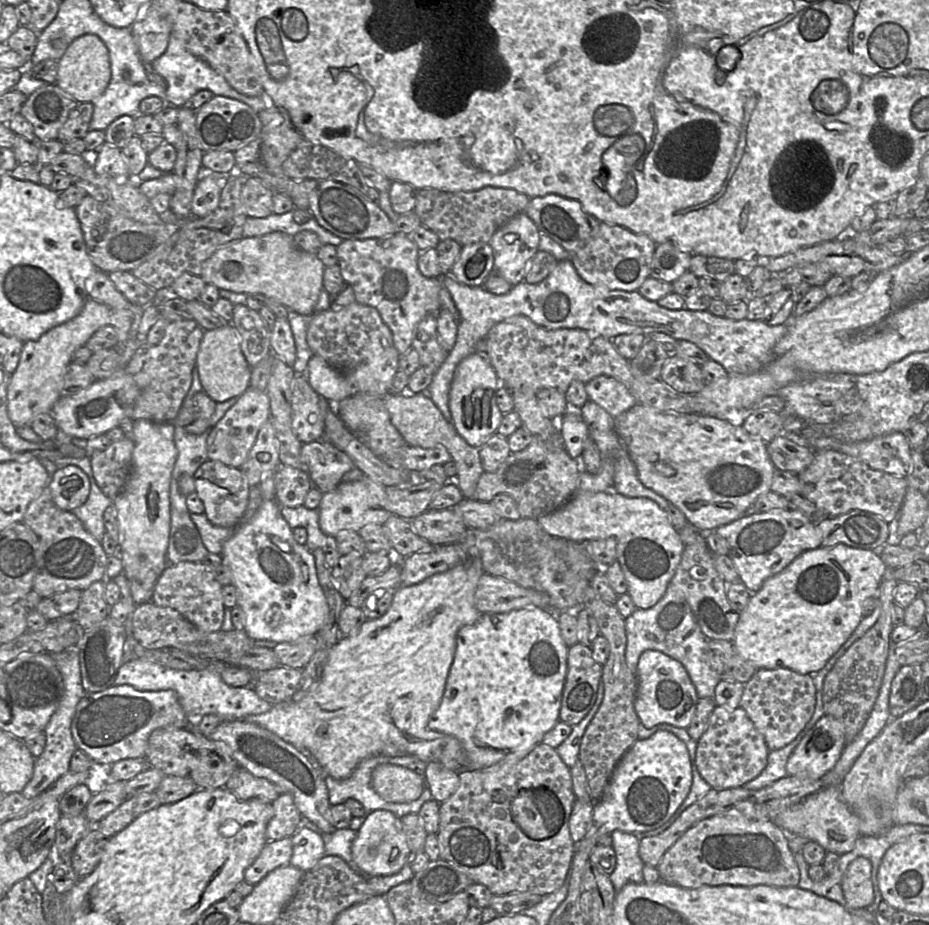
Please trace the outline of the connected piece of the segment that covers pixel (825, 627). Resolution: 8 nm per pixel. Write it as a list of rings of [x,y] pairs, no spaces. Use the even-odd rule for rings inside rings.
[[[837,544],[833,547],[819,547],[803,552],[781,572],[766,579],[758,592],[752,593],[747,606],[739,613],[739,620],[732,640],[734,647],[744,660],[748,661],[757,669],[787,668],[799,674],[817,673],[847,641],[859,625],[863,618],[863,603],[869,597],[877,597],[879,585],[883,579],[886,567],[885,563],[875,551],[853,548],[845,544]]]

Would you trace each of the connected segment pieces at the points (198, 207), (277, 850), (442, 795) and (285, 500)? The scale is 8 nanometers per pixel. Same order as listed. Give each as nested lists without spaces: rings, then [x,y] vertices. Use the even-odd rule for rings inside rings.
[[[201,167],[191,201],[193,217],[207,216],[218,207],[222,189],[227,181],[227,175],[205,171],[204,167]]]
[[[290,837],[268,841],[258,857],[245,870],[244,881],[256,885],[274,869],[290,865],[292,853],[293,844]]]
[[[430,762],[426,767],[425,780],[433,800],[442,803],[456,791],[459,785],[459,772],[439,762]]]
[[[280,465],[274,474],[276,499],[281,507],[303,506],[313,484],[307,472]]]

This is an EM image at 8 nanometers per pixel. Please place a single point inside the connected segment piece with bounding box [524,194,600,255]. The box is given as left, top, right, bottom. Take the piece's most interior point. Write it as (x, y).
(564, 220)

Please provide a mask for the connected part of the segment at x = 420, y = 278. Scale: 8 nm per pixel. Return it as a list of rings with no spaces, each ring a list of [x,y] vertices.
[[[396,233],[382,238],[344,239],[337,246],[338,264],[344,281],[352,286],[355,301],[378,310],[391,330],[393,343],[400,355],[412,348],[414,330],[427,315],[440,309],[442,280],[427,278],[418,269],[420,250],[410,235]]]

